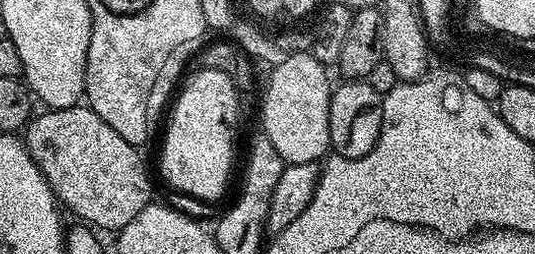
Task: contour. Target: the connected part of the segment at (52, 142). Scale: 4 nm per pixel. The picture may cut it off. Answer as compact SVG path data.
M79 103L68 107L67 109L52 109L49 111L42 111L42 114L35 116L33 120L27 124L24 130L24 144L28 152L30 152L30 158L40 167L40 171L48 179L48 183L52 187L55 198L63 206L67 205L72 212L75 213L79 222L85 223L95 230L103 231L102 229L111 229L111 231L117 231L124 228L128 223L132 223L132 219L136 219L136 215L140 215L140 211L144 211L146 205L151 204L152 197L150 197L150 173L146 170L146 161L141 157L139 146L128 143L128 139L122 138L120 135L116 135L116 131L112 131L112 127L108 127L108 123L104 123L104 119L100 119L100 115L96 115L96 111L92 111L90 106L85 103Z

